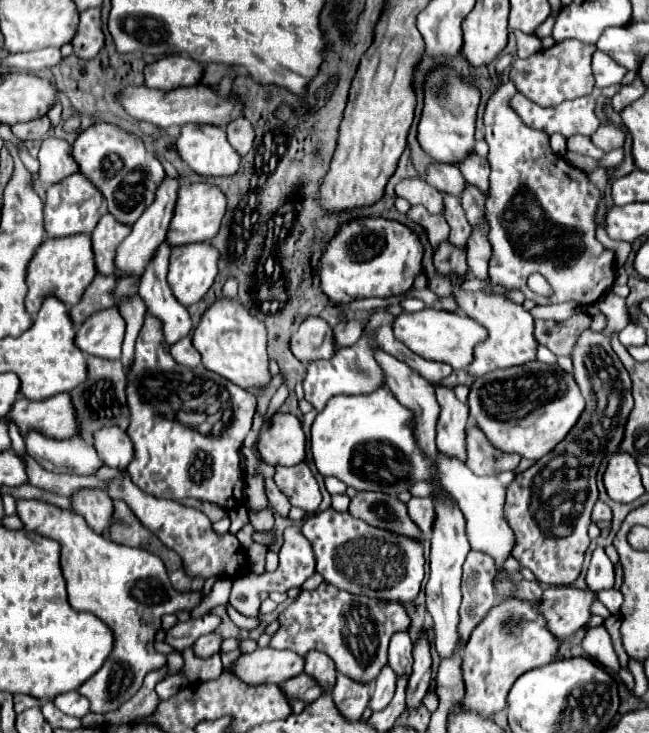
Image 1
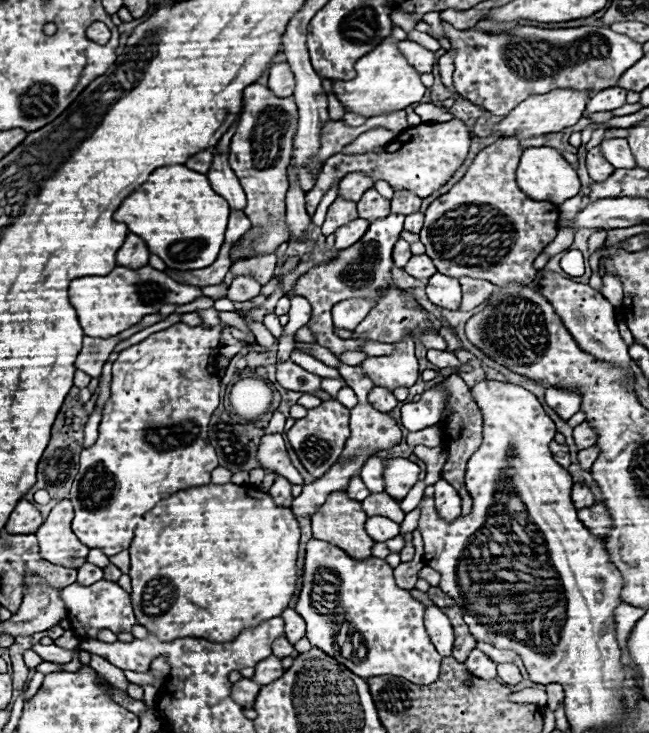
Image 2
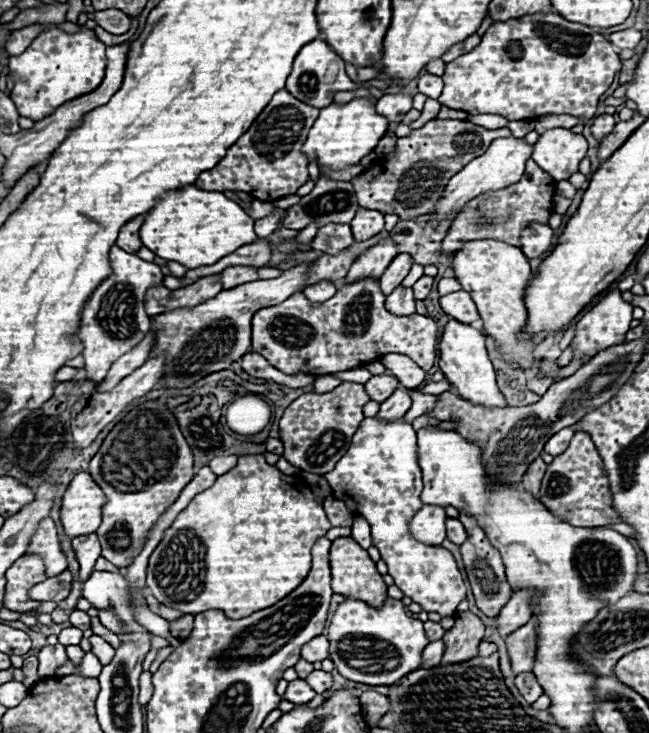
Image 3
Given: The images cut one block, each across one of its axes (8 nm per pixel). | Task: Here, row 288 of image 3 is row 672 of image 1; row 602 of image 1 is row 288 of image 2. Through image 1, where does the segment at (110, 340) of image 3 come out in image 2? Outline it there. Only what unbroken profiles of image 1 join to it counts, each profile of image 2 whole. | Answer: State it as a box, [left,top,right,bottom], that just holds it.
[70,266,202,338]

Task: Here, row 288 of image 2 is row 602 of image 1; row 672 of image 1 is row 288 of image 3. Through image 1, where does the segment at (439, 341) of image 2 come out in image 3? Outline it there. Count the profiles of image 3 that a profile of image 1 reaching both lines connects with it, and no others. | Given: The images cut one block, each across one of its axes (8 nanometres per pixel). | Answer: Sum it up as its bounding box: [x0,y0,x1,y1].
[252,278,438,376]

